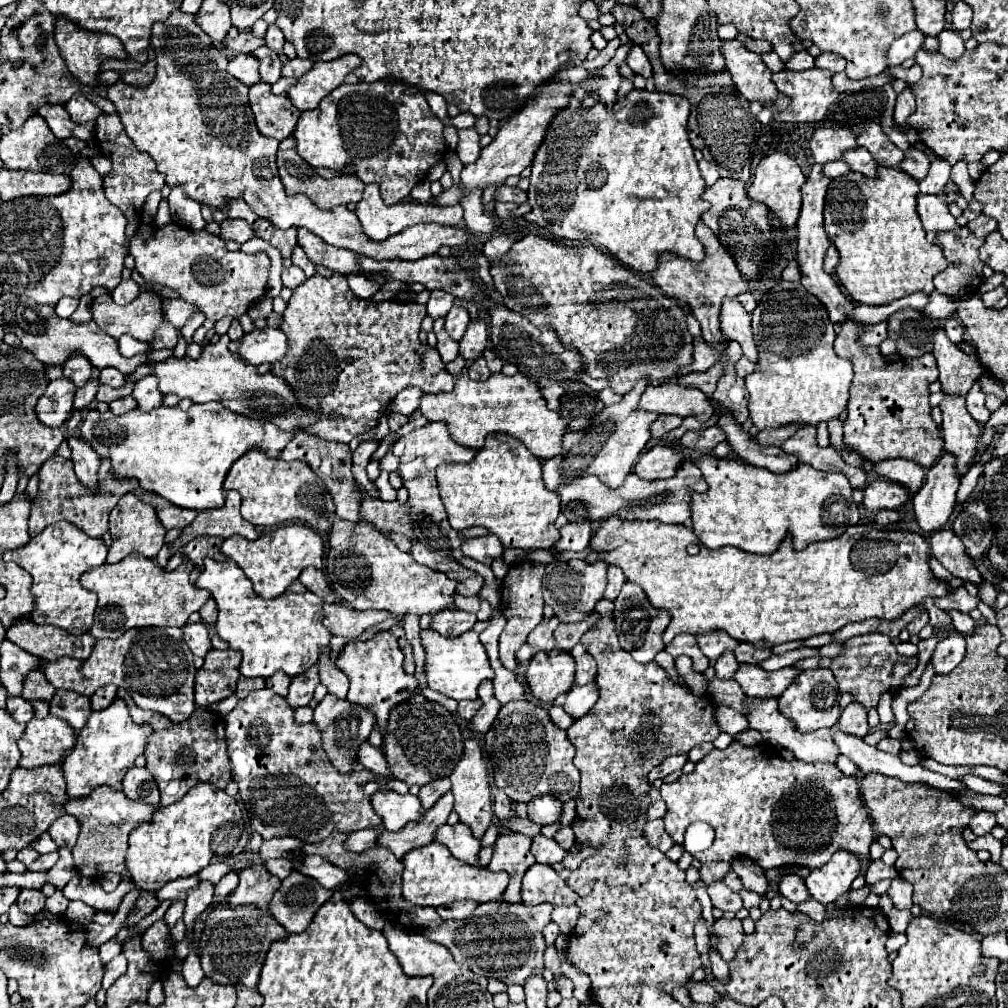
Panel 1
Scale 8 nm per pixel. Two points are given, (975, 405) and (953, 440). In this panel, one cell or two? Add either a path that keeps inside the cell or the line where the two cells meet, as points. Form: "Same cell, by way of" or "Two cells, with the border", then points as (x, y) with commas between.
Two cells, with the border (966, 396), (966, 409), (968, 413), (978, 423), (981, 423), (982, 427)

